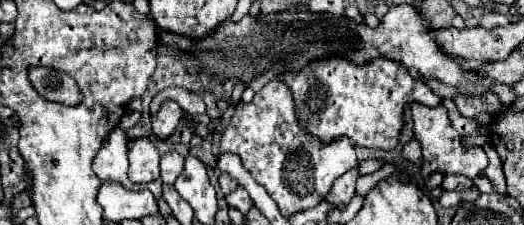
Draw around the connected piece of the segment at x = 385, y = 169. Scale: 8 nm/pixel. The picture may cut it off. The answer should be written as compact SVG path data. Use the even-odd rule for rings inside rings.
M381 166L381 168L373 174L359 177L356 184L356 192L365 197L380 180L387 178L387 176L393 174L393 172L397 172L395 166Z

